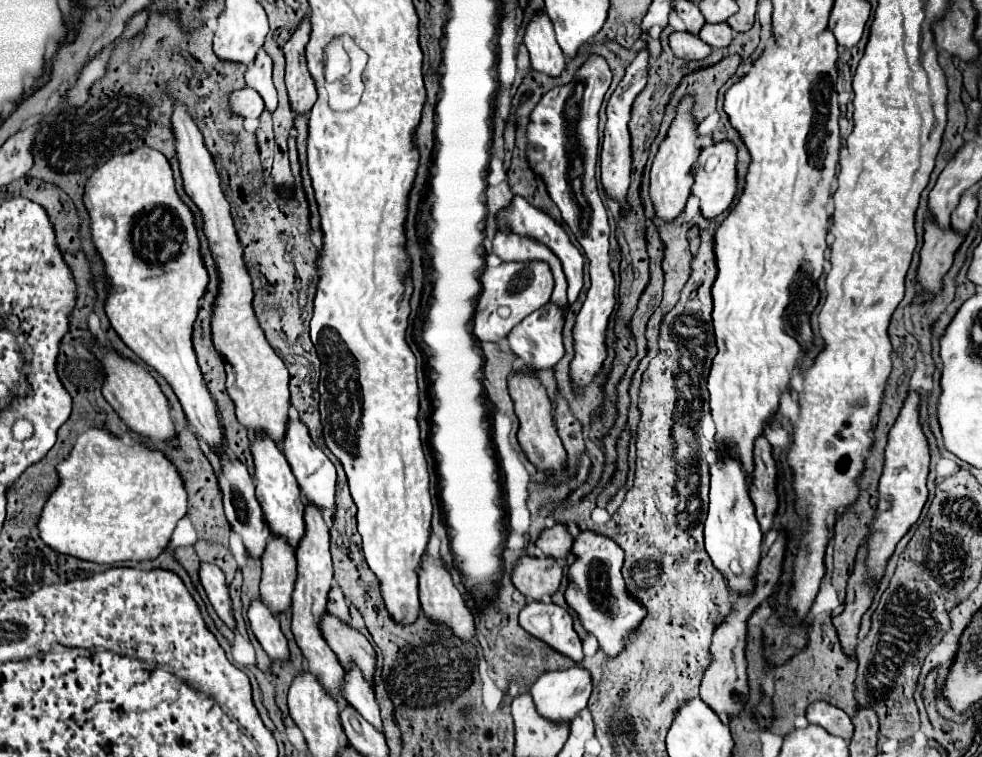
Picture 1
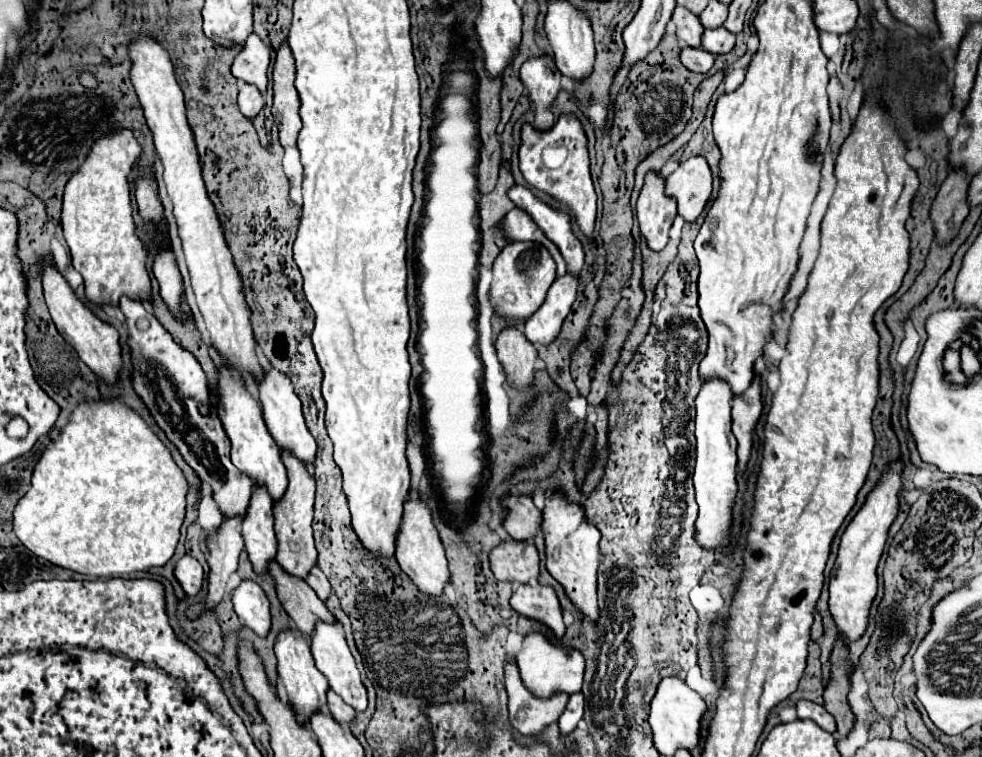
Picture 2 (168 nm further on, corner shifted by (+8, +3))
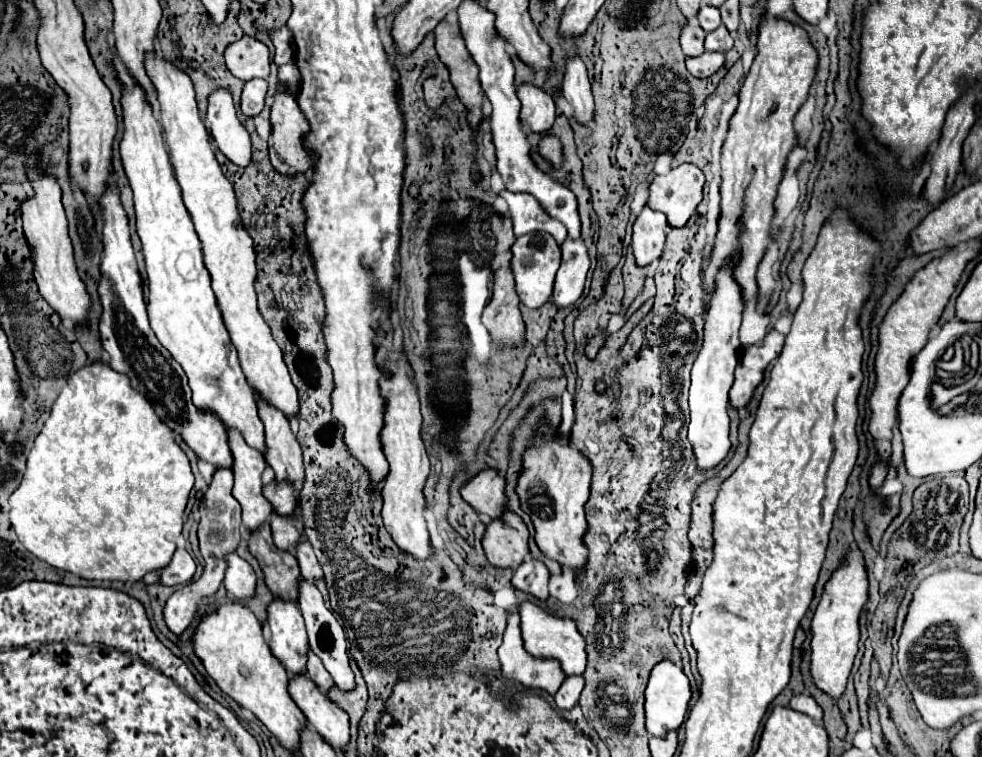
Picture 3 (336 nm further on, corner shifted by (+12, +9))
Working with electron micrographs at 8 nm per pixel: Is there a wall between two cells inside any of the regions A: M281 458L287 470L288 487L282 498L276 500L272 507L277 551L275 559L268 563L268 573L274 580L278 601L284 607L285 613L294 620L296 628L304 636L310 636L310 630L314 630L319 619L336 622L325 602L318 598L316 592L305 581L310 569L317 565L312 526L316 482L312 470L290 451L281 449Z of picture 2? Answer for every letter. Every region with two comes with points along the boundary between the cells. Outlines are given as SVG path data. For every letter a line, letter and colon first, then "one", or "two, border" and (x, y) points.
A: two, border (275, 558), (275, 561), (287, 573), (304, 579)

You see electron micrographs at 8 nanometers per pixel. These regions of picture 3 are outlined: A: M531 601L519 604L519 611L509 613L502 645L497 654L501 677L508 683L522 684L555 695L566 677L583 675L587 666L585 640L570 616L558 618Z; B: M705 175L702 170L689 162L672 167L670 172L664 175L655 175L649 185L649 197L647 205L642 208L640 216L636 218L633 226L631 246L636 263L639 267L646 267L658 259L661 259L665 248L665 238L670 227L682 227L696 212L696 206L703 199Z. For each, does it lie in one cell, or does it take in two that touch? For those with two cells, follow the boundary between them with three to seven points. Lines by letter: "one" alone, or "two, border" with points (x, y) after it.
A: two, border (519, 611), (523, 648), (538, 658), (556, 660), (567, 676)
B: two, border (647, 205), (660, 211), (666, 217), (666, 222), (670, 226)

